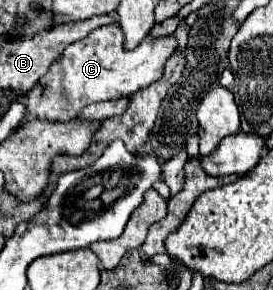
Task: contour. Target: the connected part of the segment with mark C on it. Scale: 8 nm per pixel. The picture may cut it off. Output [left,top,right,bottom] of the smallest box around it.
[26,24,178,122]

